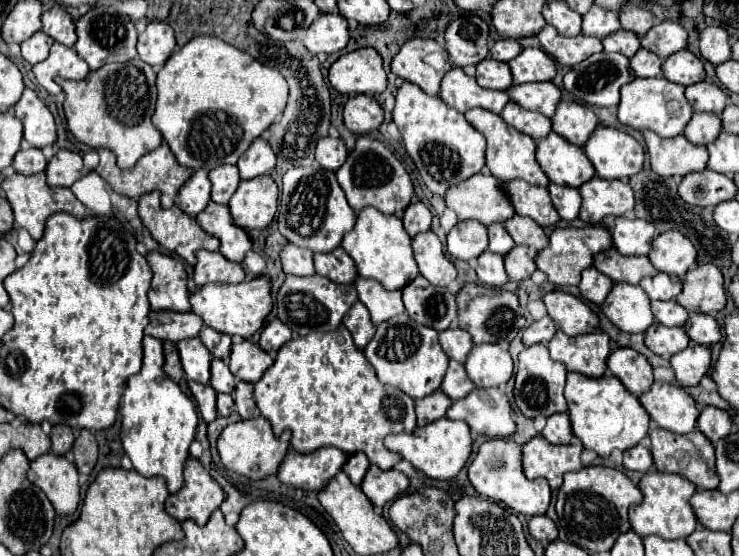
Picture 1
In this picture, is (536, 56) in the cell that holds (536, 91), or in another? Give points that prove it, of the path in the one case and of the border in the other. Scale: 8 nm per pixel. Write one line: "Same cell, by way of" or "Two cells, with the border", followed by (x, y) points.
Two cells, with the border (514, 85), (518, 86), (519, 84), (528, 84), (531, 82), (553, 81)

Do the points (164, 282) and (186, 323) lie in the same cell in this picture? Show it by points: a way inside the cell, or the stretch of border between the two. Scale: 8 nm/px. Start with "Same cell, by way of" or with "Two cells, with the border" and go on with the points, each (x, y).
Two cells, with the border (150, 311), (158, 312), (166, 310), (180, 313), (187, 313), (191, 311)

